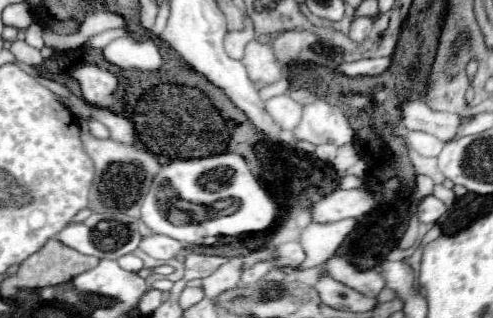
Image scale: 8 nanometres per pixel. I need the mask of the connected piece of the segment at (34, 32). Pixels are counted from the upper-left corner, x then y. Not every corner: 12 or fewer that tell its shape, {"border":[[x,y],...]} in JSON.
{"border":[[32,24],[26,32],[26,42],[42,48],[42,28]]}

